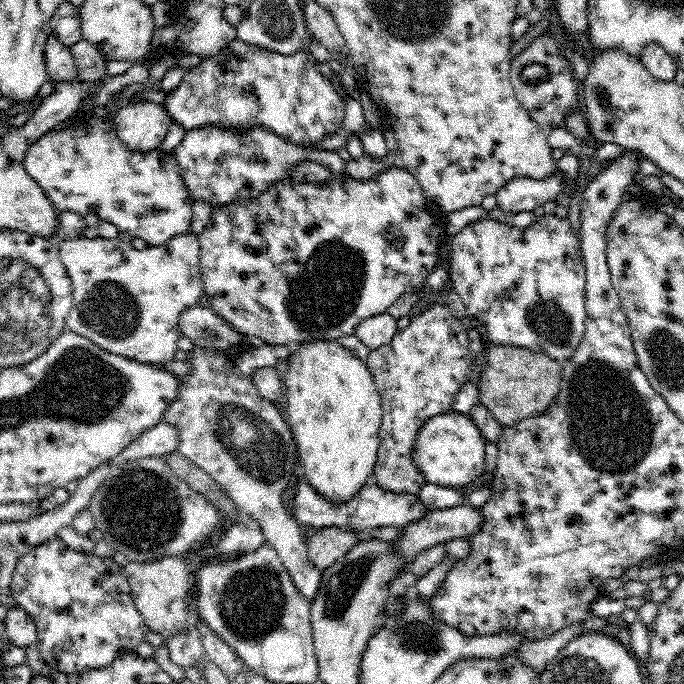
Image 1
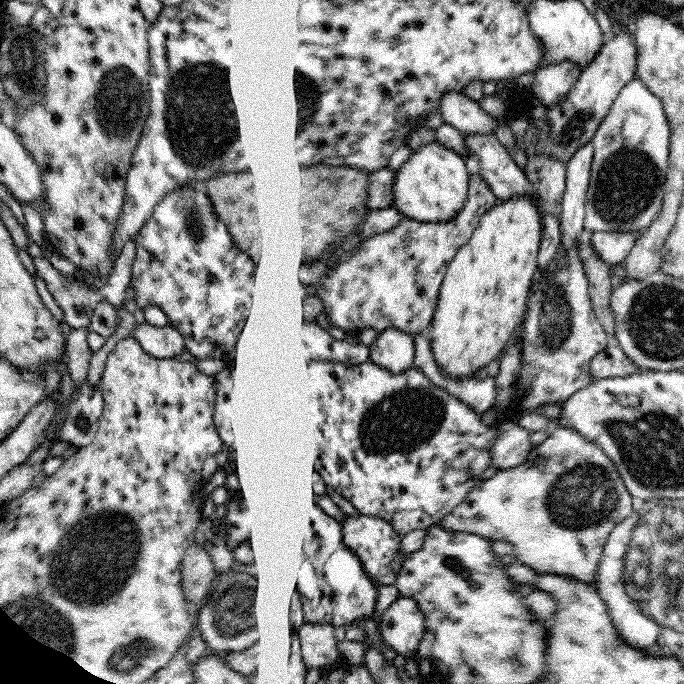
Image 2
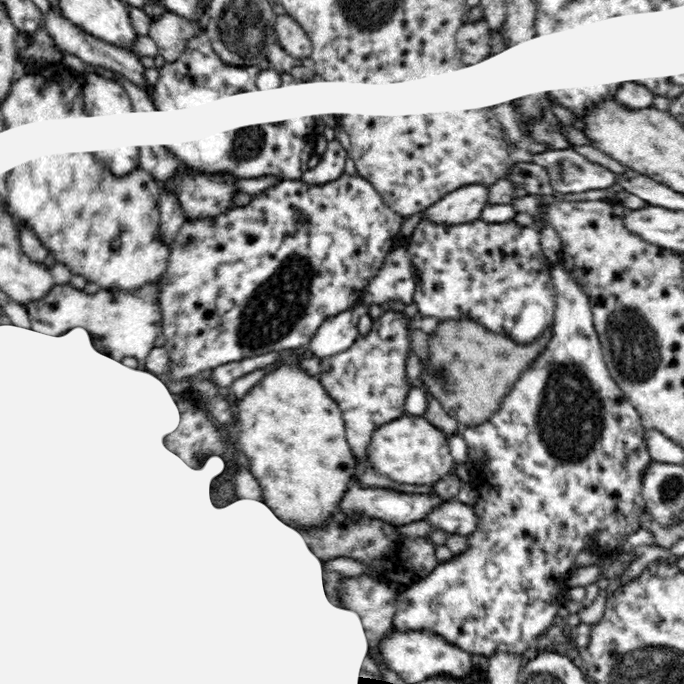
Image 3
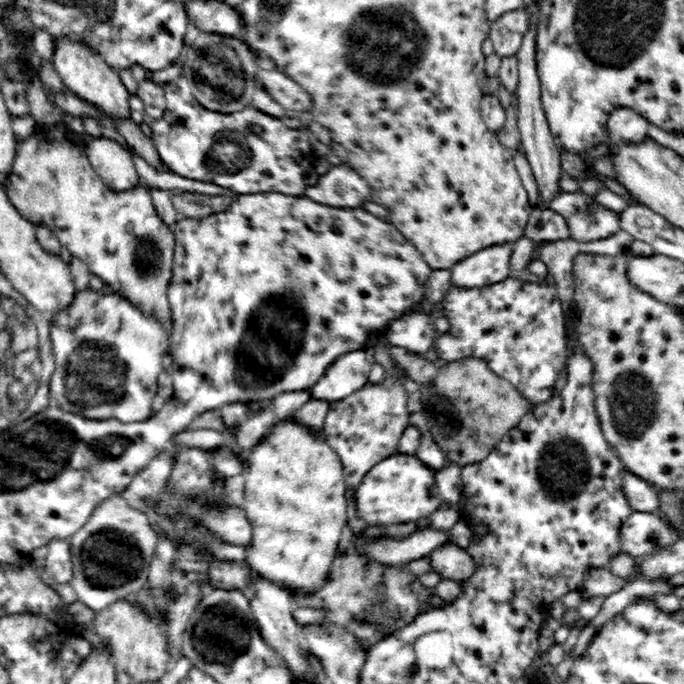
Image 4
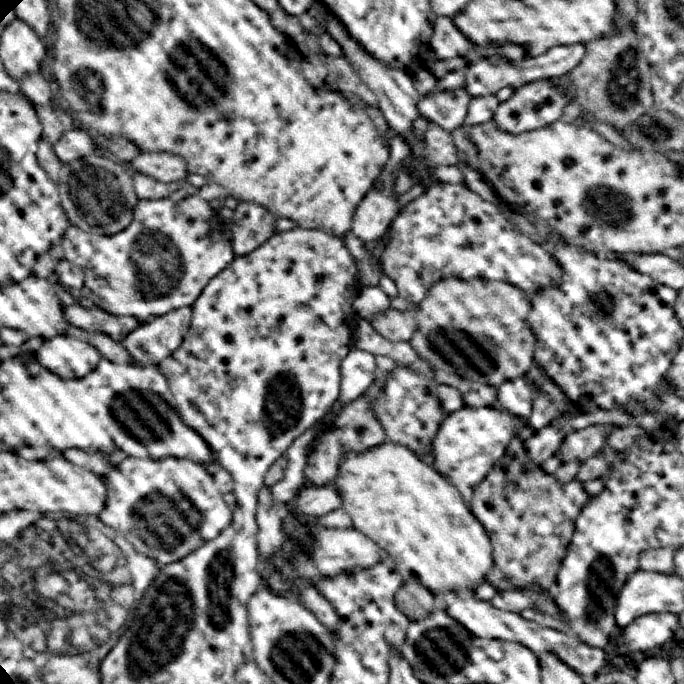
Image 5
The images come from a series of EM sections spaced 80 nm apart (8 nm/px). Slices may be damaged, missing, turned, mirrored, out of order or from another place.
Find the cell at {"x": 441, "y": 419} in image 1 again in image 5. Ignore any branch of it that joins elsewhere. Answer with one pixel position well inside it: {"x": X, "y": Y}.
{"x": 470, "y": 441}

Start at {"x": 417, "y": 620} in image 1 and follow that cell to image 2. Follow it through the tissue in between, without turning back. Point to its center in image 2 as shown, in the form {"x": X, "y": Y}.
{"x": 564, "y": 28}

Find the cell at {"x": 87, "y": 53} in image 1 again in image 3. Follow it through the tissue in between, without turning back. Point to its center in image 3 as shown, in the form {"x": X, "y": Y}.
{"x": 71, "y": 39}

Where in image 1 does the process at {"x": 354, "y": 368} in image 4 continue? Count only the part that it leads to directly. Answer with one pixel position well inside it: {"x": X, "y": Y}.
{"x": 379, "y": 331}

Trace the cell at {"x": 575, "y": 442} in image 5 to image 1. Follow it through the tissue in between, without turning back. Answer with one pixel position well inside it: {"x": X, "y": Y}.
{"x": 346, "y": 612}

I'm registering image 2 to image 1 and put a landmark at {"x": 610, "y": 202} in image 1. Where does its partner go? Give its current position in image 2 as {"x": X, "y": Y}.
{"x": 79, "y": 271}

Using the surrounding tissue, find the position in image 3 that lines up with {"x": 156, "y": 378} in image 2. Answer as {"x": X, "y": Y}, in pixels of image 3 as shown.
{"x": 447, "y": 166}

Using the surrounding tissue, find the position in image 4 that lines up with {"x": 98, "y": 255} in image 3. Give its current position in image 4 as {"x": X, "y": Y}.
{"x": 111, "y": 254}

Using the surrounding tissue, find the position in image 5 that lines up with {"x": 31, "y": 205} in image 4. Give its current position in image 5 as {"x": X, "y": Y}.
{"x": 12, "y": 440}

